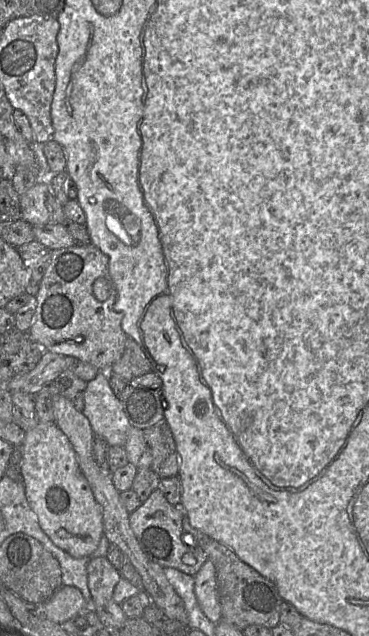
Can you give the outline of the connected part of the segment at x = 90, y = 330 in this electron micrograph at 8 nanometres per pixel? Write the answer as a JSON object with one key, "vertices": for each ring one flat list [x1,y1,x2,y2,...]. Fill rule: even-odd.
{"vertices":[[92,243,51,250,51,259,35,297,36,311,29,330,31,339,44,351,72,356,100,371,108,371,125,349,127,335,122,329,123,315,114,309,117,291,109,274,109,257]]}

